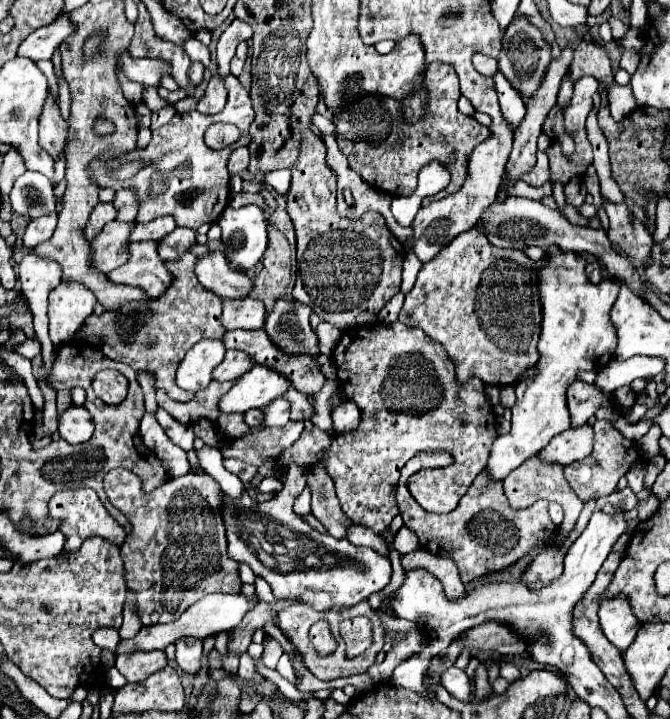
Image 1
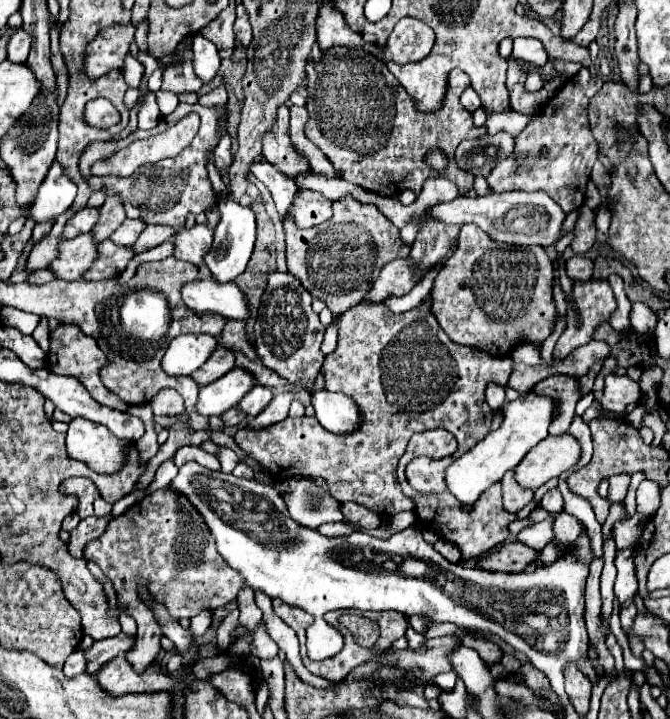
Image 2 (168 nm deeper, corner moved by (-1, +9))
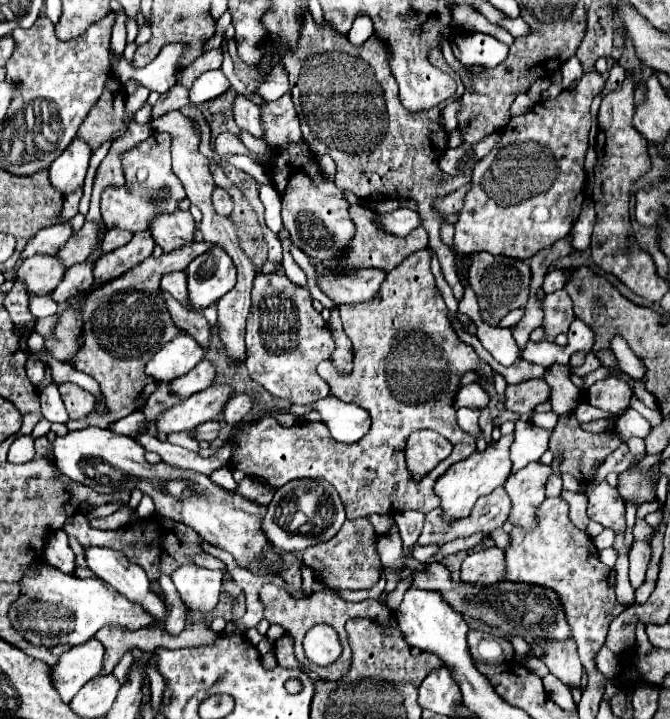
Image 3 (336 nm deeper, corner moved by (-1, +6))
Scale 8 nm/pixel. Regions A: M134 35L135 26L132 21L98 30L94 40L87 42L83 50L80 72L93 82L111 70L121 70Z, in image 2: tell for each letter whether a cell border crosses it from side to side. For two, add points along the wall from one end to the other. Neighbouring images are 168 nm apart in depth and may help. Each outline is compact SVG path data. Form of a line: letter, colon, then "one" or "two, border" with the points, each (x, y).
A: one

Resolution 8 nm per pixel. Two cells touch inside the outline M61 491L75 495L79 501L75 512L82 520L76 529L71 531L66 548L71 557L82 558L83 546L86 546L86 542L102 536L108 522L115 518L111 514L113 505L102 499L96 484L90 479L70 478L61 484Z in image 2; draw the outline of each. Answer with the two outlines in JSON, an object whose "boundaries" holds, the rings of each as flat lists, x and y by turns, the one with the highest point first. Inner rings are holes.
{"boundaries":[[[70,478,61,484,61,491,73,494,79,501,77,510,80,519,88,516,104,517,110,516,112,504,102,499,95,483,86,478]],[[110,514,110,516,88,516,82,519,76,529,71,531,70,541,66,547,71,557,82,558,83,546,86,546,86,542,102,536,102,532,106,530,108,522,114,518,114,515]]]}

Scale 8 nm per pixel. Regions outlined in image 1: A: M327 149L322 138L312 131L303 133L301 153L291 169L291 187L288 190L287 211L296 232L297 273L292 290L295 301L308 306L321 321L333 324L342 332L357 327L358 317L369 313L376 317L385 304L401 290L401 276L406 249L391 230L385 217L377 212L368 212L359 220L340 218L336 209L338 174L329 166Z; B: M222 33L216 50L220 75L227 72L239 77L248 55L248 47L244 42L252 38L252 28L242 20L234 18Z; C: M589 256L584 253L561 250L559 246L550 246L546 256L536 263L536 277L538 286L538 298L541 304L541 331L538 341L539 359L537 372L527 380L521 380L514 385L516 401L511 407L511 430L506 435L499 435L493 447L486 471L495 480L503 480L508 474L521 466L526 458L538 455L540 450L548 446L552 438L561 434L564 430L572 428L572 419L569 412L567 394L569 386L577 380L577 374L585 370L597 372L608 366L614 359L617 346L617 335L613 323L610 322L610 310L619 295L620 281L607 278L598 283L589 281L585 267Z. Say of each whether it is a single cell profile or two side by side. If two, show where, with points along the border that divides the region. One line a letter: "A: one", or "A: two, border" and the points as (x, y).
A: one
B: two, border (243, 44), (241, 43), (235, 49), (229, 61), (230, 72)
C: one

